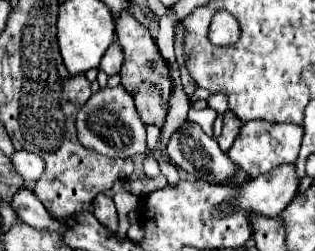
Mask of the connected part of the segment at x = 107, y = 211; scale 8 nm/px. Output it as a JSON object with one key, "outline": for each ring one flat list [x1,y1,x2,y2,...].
{"outline":[[98,195,94,199,94,215,100,223,104,223,110,231,116,231,118,229,118,215,116,215,116,207,114,207,114,201,112,197,108,195]]}

